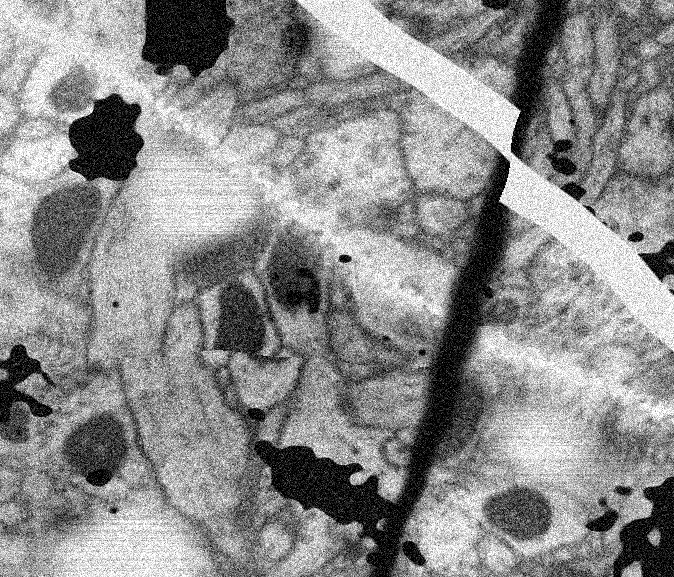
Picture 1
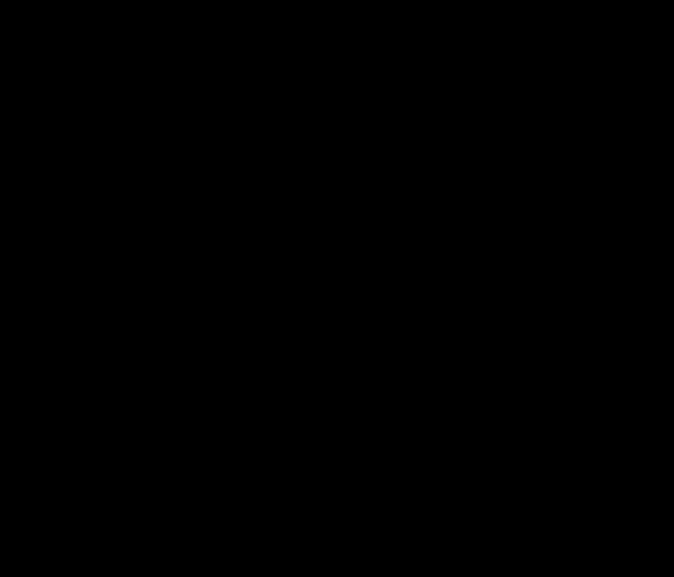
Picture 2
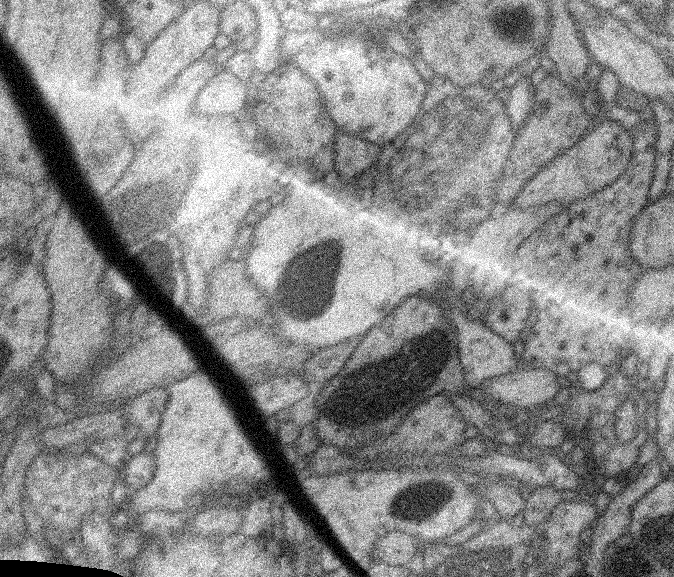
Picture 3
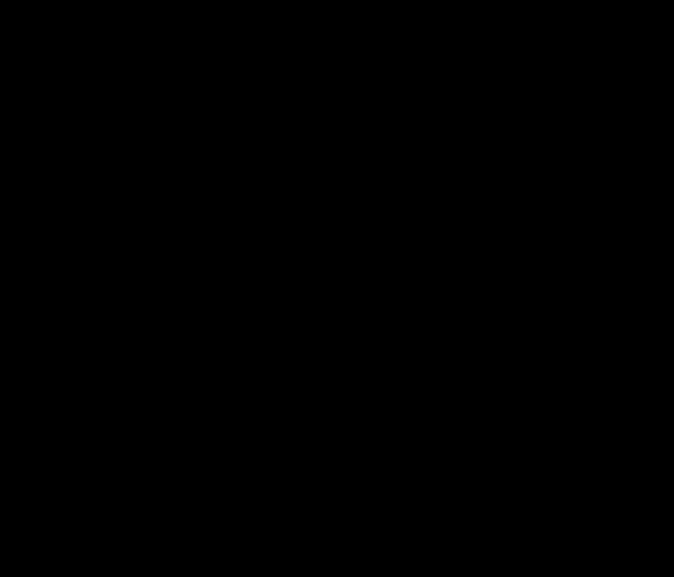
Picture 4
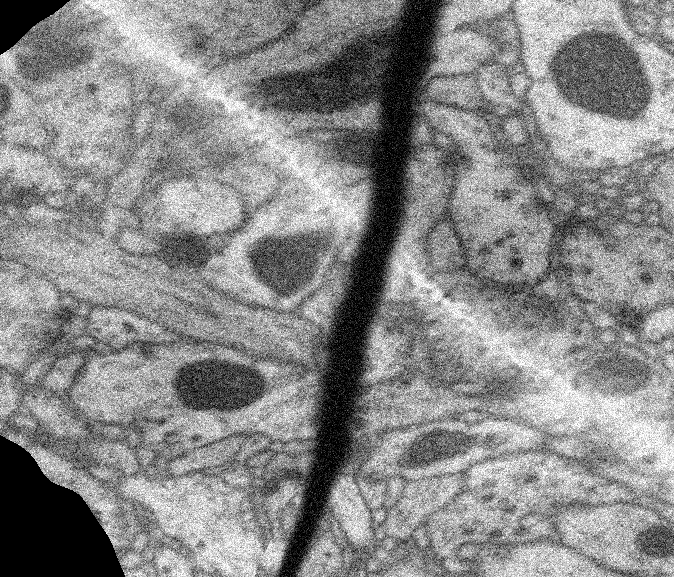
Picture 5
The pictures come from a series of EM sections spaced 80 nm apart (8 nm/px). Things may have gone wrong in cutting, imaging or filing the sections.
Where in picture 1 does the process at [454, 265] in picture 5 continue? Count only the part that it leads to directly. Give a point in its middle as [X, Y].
[440, 215]

